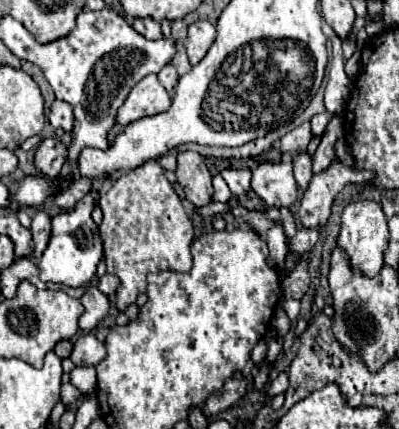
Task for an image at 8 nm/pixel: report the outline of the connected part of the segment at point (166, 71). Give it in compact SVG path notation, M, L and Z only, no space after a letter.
M167 64L167 66L159 72L159 82L161 82L161 86L163 86L167 92L171 92L171 90L175 88L177 80L179 80L179 74L177 74L177 68L175 68L173 64Z

